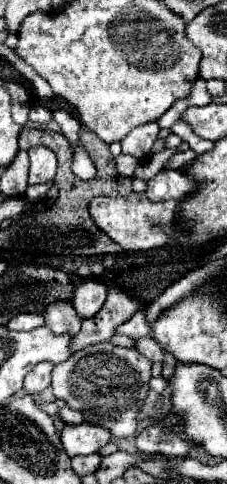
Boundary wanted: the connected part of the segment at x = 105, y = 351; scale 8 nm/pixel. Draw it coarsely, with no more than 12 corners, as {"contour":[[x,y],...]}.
{"contour":[[102,341],[52,371],[56,399],[136,433],[150,359]]}

